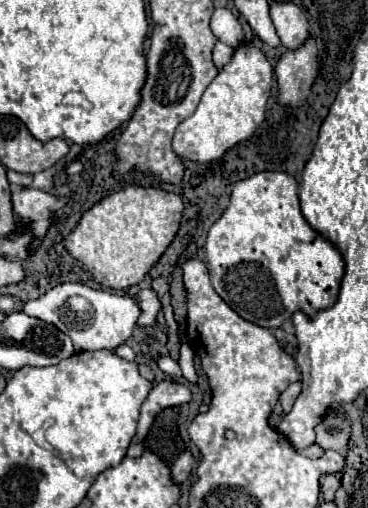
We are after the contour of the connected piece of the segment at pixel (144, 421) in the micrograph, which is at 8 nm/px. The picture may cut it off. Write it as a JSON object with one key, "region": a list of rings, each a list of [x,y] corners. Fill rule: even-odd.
{"region":[[[162,380],[158,382],[148,398],[144,400],[142,404],[142,410],[140,410],[140,420],[138,420],[138,430],[136,430],[136,436],[134,436],[131,444],[142,441],[152,422],[154,422],[154,416],[168,408],[168,406],[180,406],[180,404],[188,404],[192,400],[192,392],[186,384],[180,384],[180,382],[174,382],[174,380]]]}

